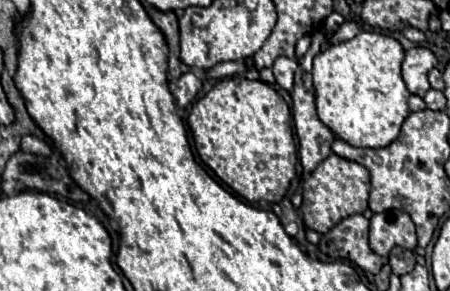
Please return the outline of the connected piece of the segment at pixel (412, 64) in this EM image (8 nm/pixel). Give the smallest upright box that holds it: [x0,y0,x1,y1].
[402,46,434,98]

